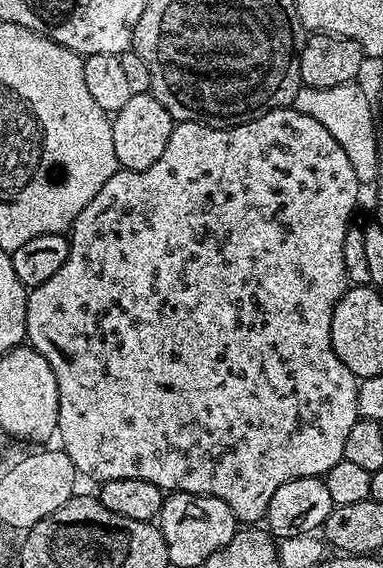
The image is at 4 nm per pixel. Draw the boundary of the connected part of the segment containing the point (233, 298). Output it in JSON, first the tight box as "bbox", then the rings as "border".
{"bbox":[26,106,362,525],"border":[[[295,106],[278,107],[275,111],[268,111],[262,117],[254,121],[246,121],[237,127],[222,127],[219,125],[209,125],[206,123],[181,123],[177,122],[170,133],[170,141],[166,141],[166,150],[162,152],[162,157],[150,165],[150,169],[141,171],[125,171],[118,169],[98,189],[94,201],[78,213],[78,217],[73,221],[70,228],[70,238],[68,241],[68,256],[66,261],[62,261],[62,269],[54,273],[42,285],[31,288],[28,293],[28,304],[26,305],[26,343],[46,361],[50,361],[50,369],[54,369],[54,377],[58,381],[58,432],[59,446],[68,454],[70,461],[74,461],[77,472],[88,479],[96,479],[97,484],[106,481],[118,481],[118,477],[138,477],[138,481],[150,481],[158,485],[161,491],[171,493],[173,491],[185,491],[186,493],[198,493],[199,495],[213,495],[218,497],[218,501],[226,501],[234,513],[237,524],[256,525],[261,522],[268,514],[270,497],[274,497],[278,485],[286,481],[294,481],[302,477],[322,477],[338,461],[344,458],[346,449],[346,436],[349,435],[350,429],[354,429],[357,419],[361,418],[358,409],[358,393],[360,392],[360,383],[346,365],[334,353],[332,344],[332,334],[330,325],[334,321],[334,309],[338,301],[348,290],[348,274],[346,273],[346,261],[342,261],[342,245],[346,245],[346,233],[350,224],[353,222],[352,210],[356,207],[356,198],[362,191],[362,185],[358,177],[354,177],[354,168],[350,166],[350,161],[343,151],[342,145],[330,137],[330,133],[323,125],[318,125],[314,117],[306,117],[306,113],[298,113]]]}

